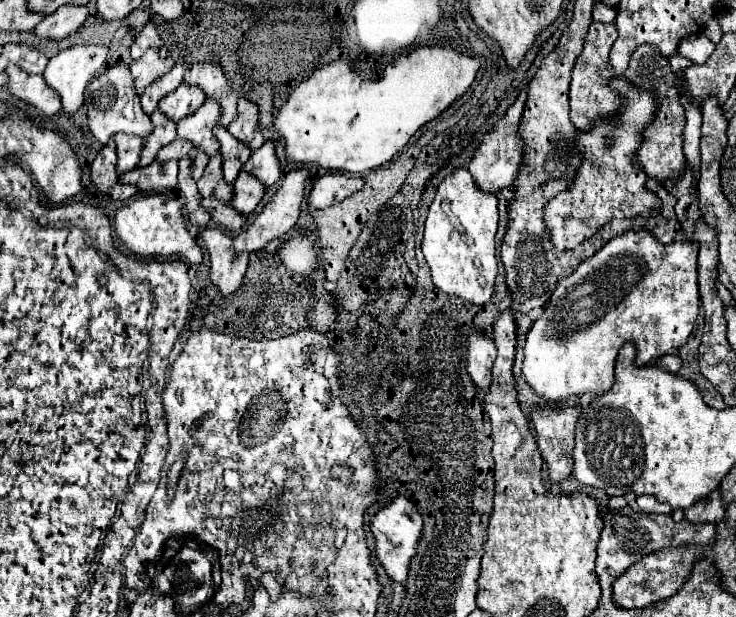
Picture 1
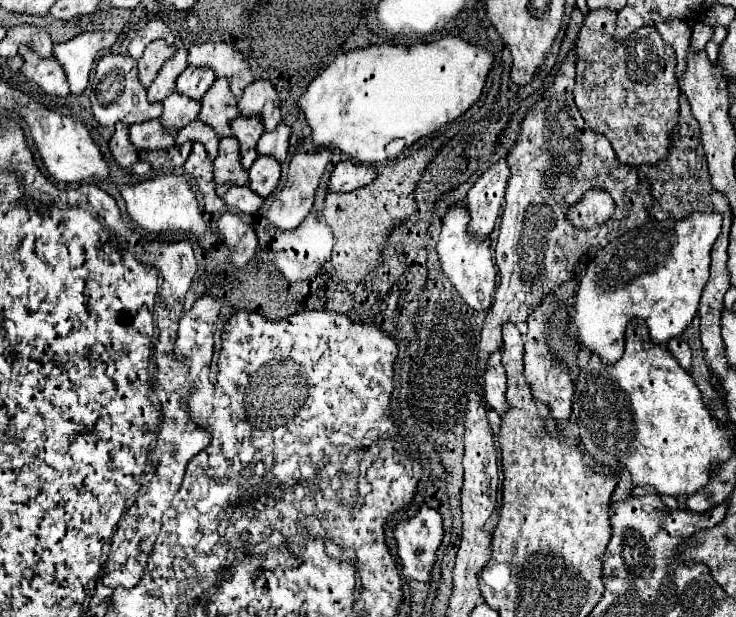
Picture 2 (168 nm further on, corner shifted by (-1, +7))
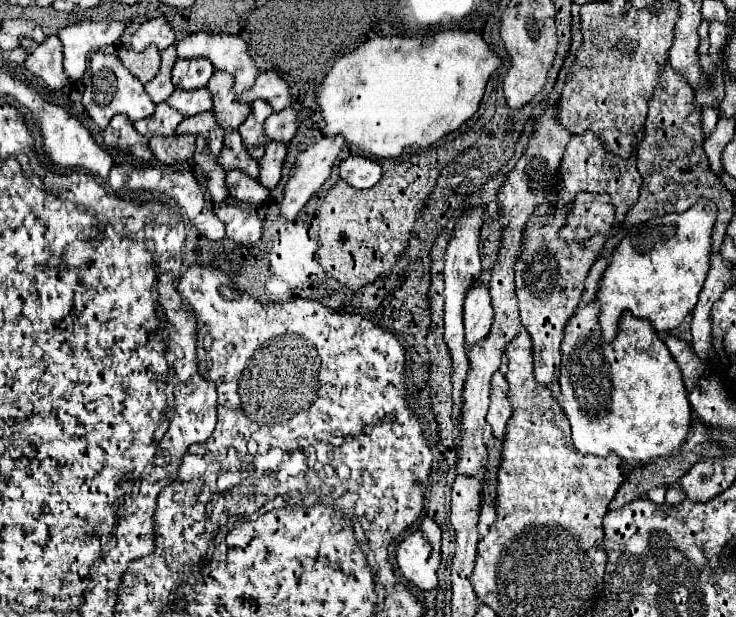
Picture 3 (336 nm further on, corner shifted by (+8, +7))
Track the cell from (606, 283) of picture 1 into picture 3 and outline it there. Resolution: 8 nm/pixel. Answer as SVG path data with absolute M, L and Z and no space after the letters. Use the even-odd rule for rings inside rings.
M698 200L682 214L672 212L626 230L602 272L594 296L600 306L598 322L604 340L616 338L616 324L624 310L648 320L656 332L668 332L682 324L686 314L694 310L710 268L708 248L716 214L710 200Z

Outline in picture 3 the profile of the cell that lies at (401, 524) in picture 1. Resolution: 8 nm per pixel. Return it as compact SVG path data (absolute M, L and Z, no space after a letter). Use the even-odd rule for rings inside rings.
M424 518L420 528L396 546L396 562L404 578L420 590L438 586L436 568L440 564L442 530L432 518Z

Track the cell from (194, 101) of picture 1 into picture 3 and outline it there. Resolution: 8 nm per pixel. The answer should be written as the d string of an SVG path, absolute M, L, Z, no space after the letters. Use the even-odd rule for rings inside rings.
M196 58L196 60L178 60L172 68L172 84L180 90L198 90L204 88L214 74L214 68L208 60Z

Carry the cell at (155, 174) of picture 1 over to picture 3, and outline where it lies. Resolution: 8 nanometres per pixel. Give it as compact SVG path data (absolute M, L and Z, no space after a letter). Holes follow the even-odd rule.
M192 134L186 136L154 136L150 138L152 154L164 164L178 164L192 158L196 138Z

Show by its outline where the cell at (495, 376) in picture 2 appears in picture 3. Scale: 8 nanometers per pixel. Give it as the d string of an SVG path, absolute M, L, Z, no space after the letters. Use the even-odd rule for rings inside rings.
M496 372L490 380L490 410L488 410L488 424L492 426L492 432L498 440L504 438L506 432L506 422L512 414L512 406L508 402L508 384L506 378Z

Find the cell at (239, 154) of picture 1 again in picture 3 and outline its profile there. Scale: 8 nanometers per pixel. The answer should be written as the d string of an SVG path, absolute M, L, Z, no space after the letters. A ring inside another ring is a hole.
M256 100L250 106L252 106L252 112L244 120L244 124L240 124L238 132L242 136L242 142L248 150L248 154L254 160L260 160L260 156L264 154L264 148L268 144L268 138L262 132L262 124L272 114L272 108L268 108L268 104L264 104L264 100Z

